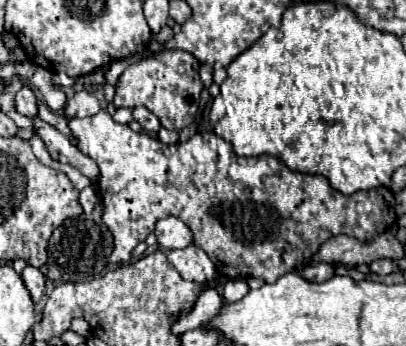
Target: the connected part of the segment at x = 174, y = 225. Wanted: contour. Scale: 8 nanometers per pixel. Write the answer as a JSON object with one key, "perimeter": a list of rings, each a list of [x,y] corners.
{"perimeter":[[[174,216],[158,220],[154,234],[158,238],[158,244],[164,250],[176,250],[176,248],[184,248],[184,246],[192,244],[192,232],[188,230],[188,226],[184,222],[180,222]]]}

